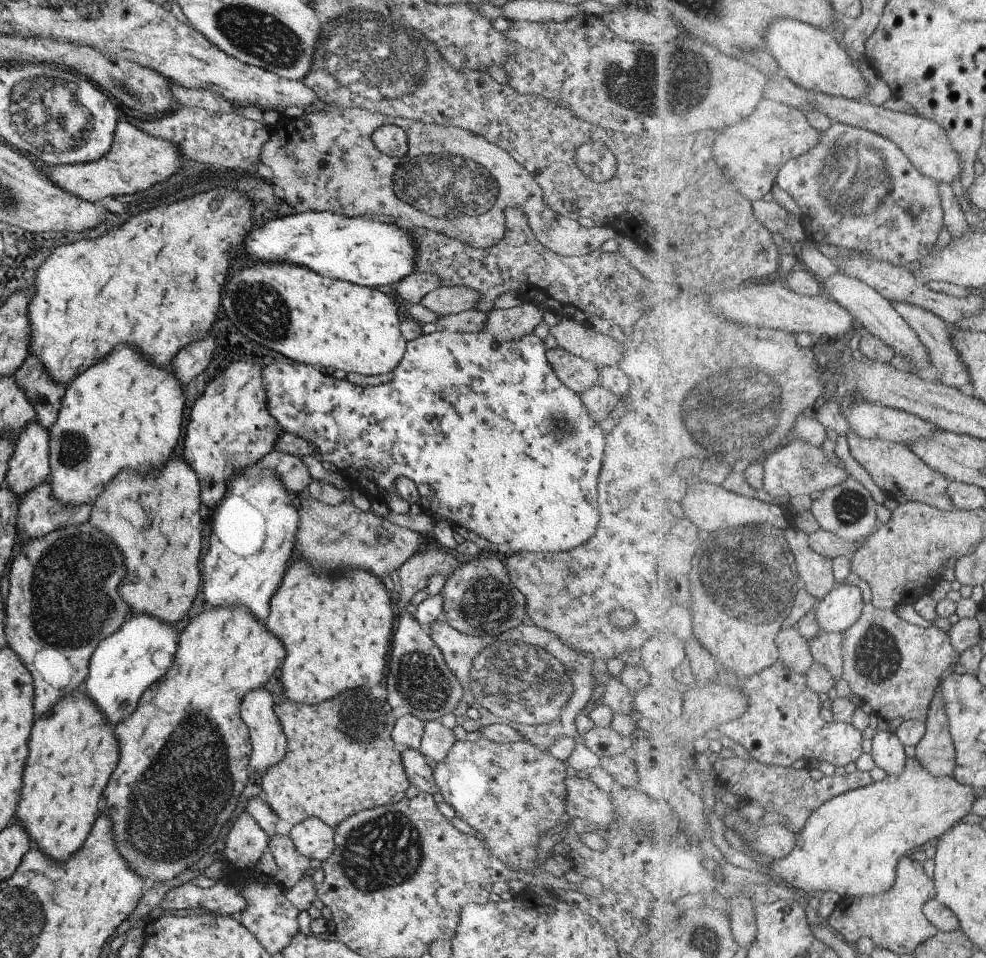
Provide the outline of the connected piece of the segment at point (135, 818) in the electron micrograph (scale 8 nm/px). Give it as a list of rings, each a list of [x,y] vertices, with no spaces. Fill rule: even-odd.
[[[243,606],[198,607],[196,615],[190,615],[182,622],[172,666],[165,671],[165,674],[160,679],[157,679],[151,686],[148,686],[148,689],[141,693],[134,711],[113,726],[114,735],[117,744],[119,744],[119,762],[117,762],[117,768],[113,770],[109,782],[107,782],[105,790],[103,790],[103,798],[105,798],[105,806],[109,810],[109,818],[113,820],[117,852],[127,860],[127,866],[135,874],[137,874],[137,860],[143,860],[143,856],[147,856],[147,860],[151,860],[149,864],[155,864],[155,866],[149,866],[149,870],[141,868],[143,876],[145,876],[145,872],[151,872],[157,880],[167,880],[171,876],[175,877],[202,858],[203,854],[215,842],[219,831],[233,814],[235,804],[237,804],[239,795],[247,782],[247,762],[252,748],[247,727],[239,714],[241,700],[245,698],[247,692],[261,688],[269,680],[271,674],[275,672],[275,668],[281,664],[283,656],[285,656],[285,653],[281,642],[265,628],[264,624],[257,622],[247,612],[247,608],[243,608]]]

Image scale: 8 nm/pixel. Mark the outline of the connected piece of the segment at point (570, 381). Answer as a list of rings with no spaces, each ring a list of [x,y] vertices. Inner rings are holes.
[[[559,346],[546,350],[546,359],[556,374],[555,378],[571,392],[580,395],[596,385],[598,370],[591,361]]]

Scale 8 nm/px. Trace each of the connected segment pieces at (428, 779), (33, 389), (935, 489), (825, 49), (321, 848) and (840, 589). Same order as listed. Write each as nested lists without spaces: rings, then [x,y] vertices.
[[[400,749],[400,757],[411,786],[414,786],[419,792],[431,795],[438,792],[437,785],[432,777],[432,770],[418,750]]]
[[[28,354],[12,374],[36,412],[35,421],[47,430],[55,422],[66,387],[56,383],[33,354]]]
[[[851,428],[845,435],[850,456],[867,472],[874,484],[887,497],[897,500],[899,505],[911,502],[923,502],[939,509],[954,509],[948,494],[950,481],[930,468],[913,450],[909,443],[885,440],[863,440]]]
[[[777,18],[767,30],[767,48],[777,62],[782,74],[795,85],[809,91],[849,99],[865,99],[869,82],[865,80],[858,64],[837,44],[829,30],[806,24],[795,18]]]
[[[311,817],[294,824],[288,837],[301,856],[321,863],[331,856],[335,848],[333,834],[334,829],[323,824],[318,818]]]
[[[840,584],[821,600],[817,607],[817,622],[823,632],[849,631],[864,614],[863,592],[855,584]]]

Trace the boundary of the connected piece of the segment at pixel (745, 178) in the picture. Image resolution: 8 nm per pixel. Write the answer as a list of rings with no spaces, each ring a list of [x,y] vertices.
[[[761,96],[760,101],[753,107],[749,116],[739,123],[724,126],[725,134],[717,136],[715,152],[725,166],[725,170],[739,184],[741,192],[751,200],[761,200],[767,196],[776,184],[779,170],[793,158],[813,150],[821,142],[821,132],[813,128],[804,112],[787,104],[768,101]]]

